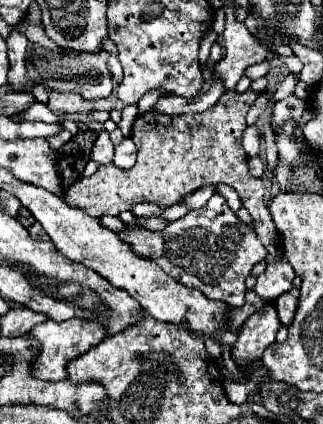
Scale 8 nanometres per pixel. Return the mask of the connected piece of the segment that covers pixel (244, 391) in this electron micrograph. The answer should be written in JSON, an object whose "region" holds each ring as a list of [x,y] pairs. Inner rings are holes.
{"region":[[[230,380],[224,382],[224,388],[226,388],[226,394],[228,398],[232,400],[232,403],[237,405],[242,405],[248,396],[250,396],[250,382],[244,382],[244,384],[239,384]]]}

